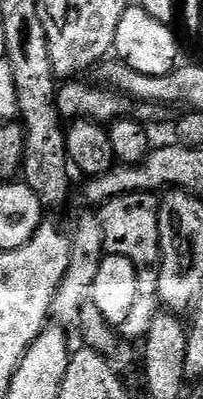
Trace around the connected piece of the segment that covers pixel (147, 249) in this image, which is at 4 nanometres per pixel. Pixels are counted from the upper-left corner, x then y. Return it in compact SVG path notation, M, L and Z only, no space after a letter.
M150 192L121 194L101 203L97 211L100 228L104 228L104 248L106 254L124 256L132 260L136 268L136 288L139 299L157 299L160 284L160 216L158 215L158 198Z

